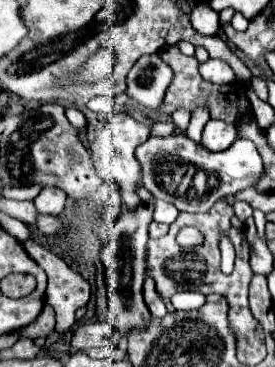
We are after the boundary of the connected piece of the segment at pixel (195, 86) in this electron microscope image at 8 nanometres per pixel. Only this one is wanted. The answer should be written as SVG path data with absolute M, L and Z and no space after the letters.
M171 45L171 47L165 47L161 49L159 57L173 69L173 83L169 83L169 89L165 91L165 101L163 101L163 111L167 115L171 115L175 109L189 109L193 111L195 107L199 105L205 105L211 109L211 117L213 119L223 119L227 123L233 123L233 125L239 125L243 121L245 115L251 113L251 103L247 99L247 93L243 89L243 85L211 85L209 81L205 81L201 75L199 75L199 61L195 57L185 57L179 47Z

